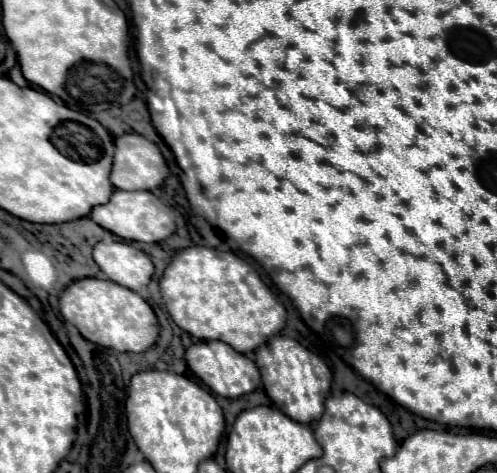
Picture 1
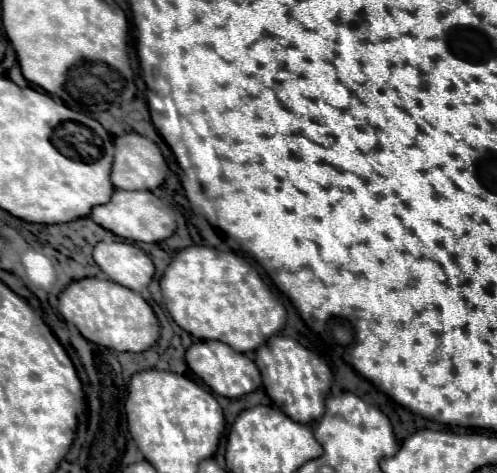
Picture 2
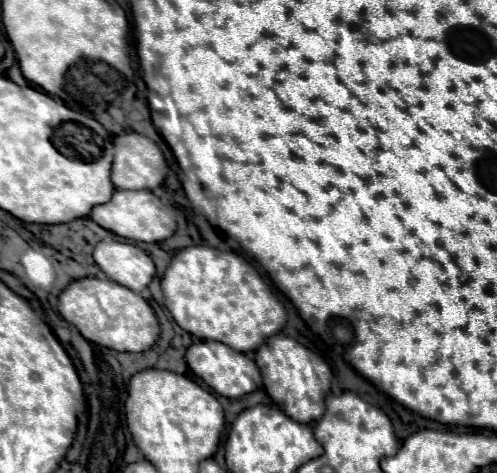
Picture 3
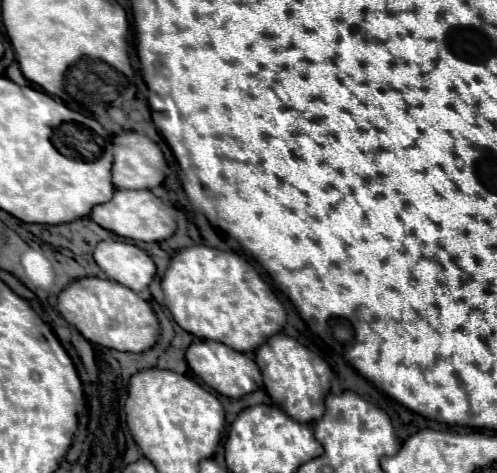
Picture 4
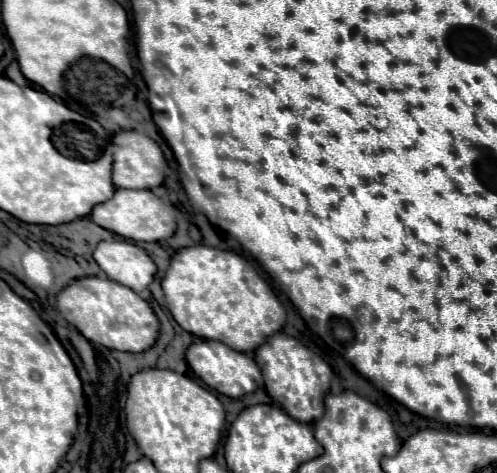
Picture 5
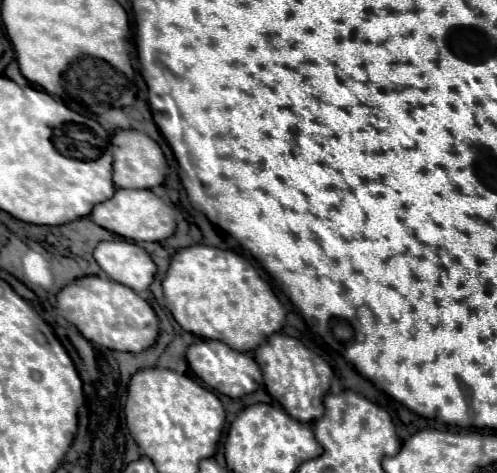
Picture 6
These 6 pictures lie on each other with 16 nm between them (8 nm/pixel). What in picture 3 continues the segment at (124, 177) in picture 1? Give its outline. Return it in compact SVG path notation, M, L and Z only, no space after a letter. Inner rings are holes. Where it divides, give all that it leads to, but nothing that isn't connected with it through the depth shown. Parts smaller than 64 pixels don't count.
M126 132L114 138L112 184L124 190L154 190L166 178L166 160L150 138Z

